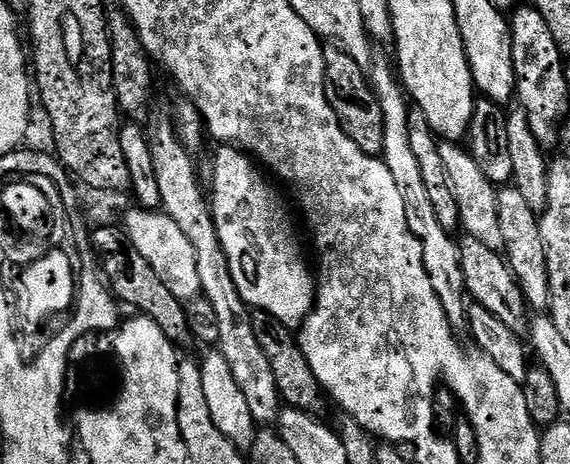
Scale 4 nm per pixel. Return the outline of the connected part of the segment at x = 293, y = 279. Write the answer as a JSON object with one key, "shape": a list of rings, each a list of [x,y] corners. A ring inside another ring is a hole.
{"shape":[[[224,145],[216,150],[215,178],[211,181],[211,191],[209,187],[209,204],[215,217],[221,247],[227,256],[229,271],[233,275],[233,283],[237,283],[241,299],[252,310],[268,313],[285,328],[298,330],[315,305],[317,281],[313,276],[312,266],[310,269],[303,262],[303,253],[299,250],[298,239],[295,238],[295,225],[291,222],[278,191],[270,185],[272,182],[264,176],[260,166],[248,154],[234,145]]]}

